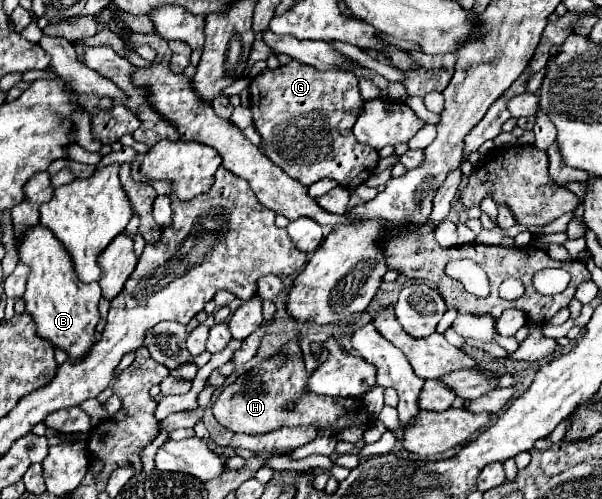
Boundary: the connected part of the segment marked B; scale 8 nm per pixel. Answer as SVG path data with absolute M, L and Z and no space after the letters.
M36 225L34 229L20 239L20 261L26 263L32 271L26 283L26 293L22 295L28 315L32 315L36 333L50 341L56 349L62 349L68 355L68 361L82 361L94 345L94 329L100 321L98 299L102 297L98 283L80 283L74 271L74 265L66 249L56 241L50 229Z

